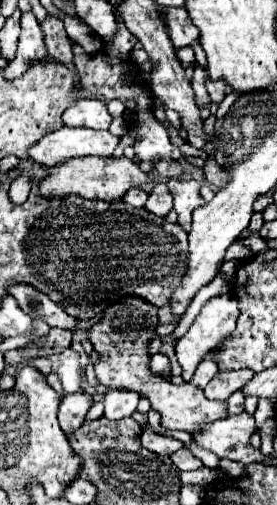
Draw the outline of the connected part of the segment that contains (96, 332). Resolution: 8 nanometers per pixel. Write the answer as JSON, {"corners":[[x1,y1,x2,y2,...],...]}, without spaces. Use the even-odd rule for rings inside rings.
{"corners":[[138,298,138,300,120,300,120,304,112,304,112,310,106,310,106,316,102,316,100,322,92,324,86,330,86,336,92,342,94,352,98,352,94,372,100,384,112,390,134,390,142,398,148,398,152,408,162,416,162,426,170,430,194,432,202,424,226,418,226,402,208,400,198,386,190,382,176,386,150,370,152,354,148,352,148,346,150,340,158,336,154,332,156,326,158,326,158,308]]}

